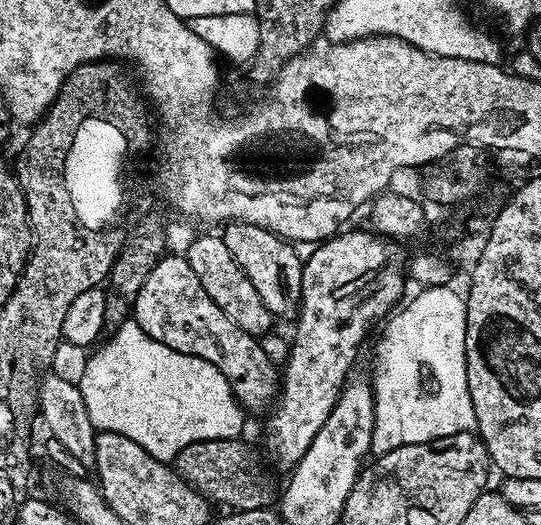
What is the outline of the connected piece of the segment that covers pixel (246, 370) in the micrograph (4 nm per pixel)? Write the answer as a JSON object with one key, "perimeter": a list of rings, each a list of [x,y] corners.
{"perimeter":[[[165,254],[160,257],[154,270],[150,270],[146,282],[142,282],[134,298],[134,319],[142,330],[146,330],[146,334],[150,334],[150,338],[218,366],[230,382],[237,402],[249,413],[260,412],[273,403],[278,392],[277,365],[276,368],[272,365],[271,358],[264,353],[257,337],[234,326],[234,322],[230,322],[230,318],[214,306],[214,298],[202,290],[198,274],[190,270],[183,255]]]}

